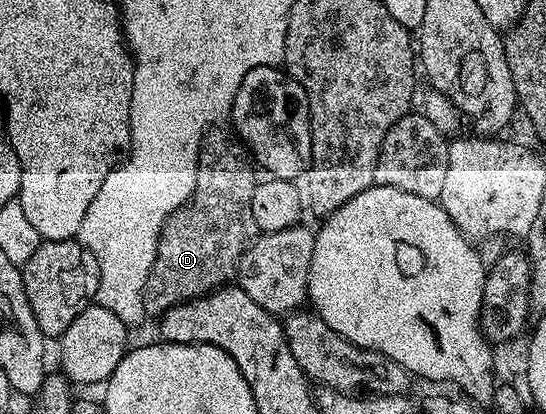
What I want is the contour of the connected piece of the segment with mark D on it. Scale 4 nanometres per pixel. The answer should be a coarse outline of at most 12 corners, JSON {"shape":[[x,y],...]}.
{"shape":[[228,128],[205,134],[192,199],[145,284],[168,314],[236,278],[259,183]]}

